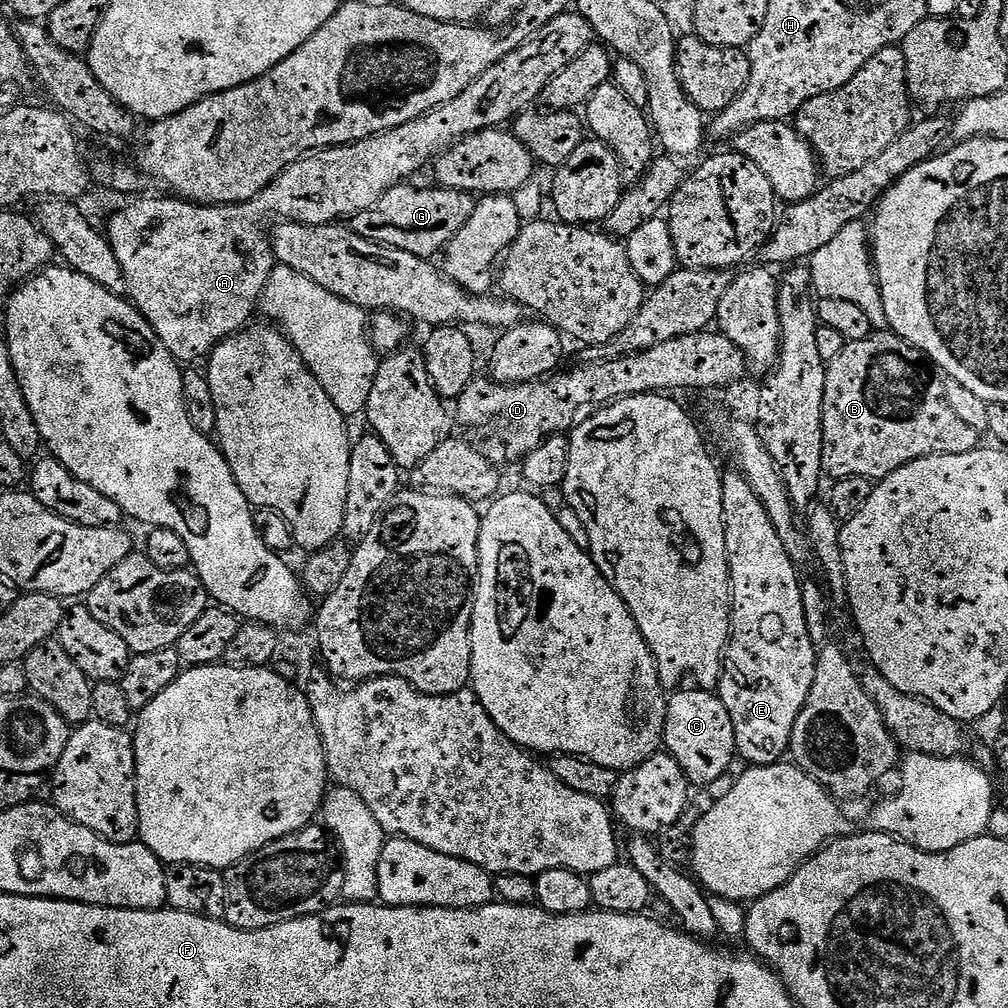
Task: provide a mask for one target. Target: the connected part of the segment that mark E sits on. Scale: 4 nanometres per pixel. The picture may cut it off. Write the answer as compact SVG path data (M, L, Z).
M725 471L722 479L722 518L726 534L726 554L732 583L732 635L724 650L718 695L734 722L736 750L739 759L752 766L779 764L792 747L794 722L806 706L806 698L814 686L817 645L806 630L806 614L802 606L802 580L796 577L797 565L790 558L760 495L739 471Z

